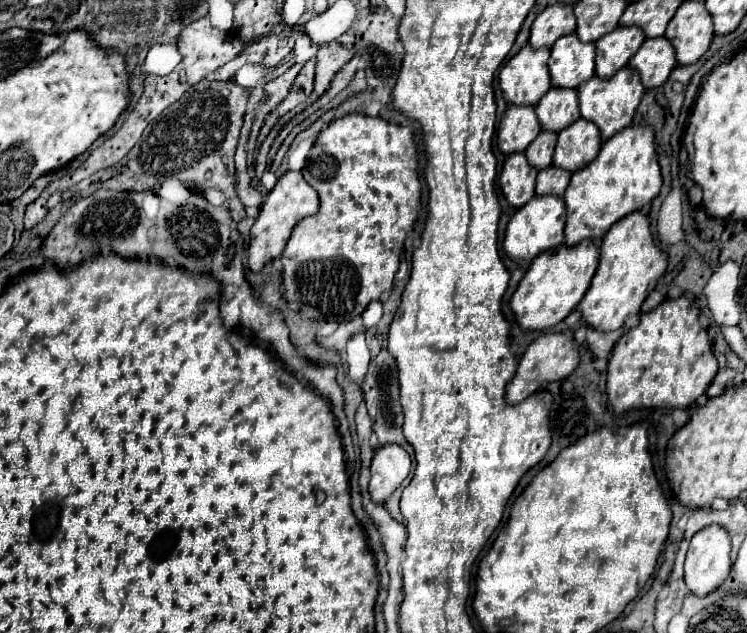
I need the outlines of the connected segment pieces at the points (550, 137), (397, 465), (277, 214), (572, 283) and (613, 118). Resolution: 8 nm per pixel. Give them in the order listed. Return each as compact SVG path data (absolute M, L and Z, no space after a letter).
M541 132L537 136L537 140L533 140L533 144L529 144L529 148L525 150L525 156L527 156L529 164L535 170L543 170L543 168L551 166L553 150L555 150L555 140L557 140L555 132Z
M385 446L375 450L371 462L371 500L383 504L407 478L411 470L411 458L401 446Z
M285 172L275 188L267 194L265 202L263 202L263 208L251 228L251 240L249 240L249 268L251 272L261 272L263 266L275 258L281 256L293 228L297 226L297 222L301 222L303 218L307 216L313 216L319 208L319 196L317 192L303 180L301 172Z
M583 240L575 248L561 246L557 248L557 252L545 252L545 256L533 260L523 280L519 282L519 288L511 296L511 310L521 330L529 332L553 328L563 318L567 318L585 296L591 278L597 270L597 264L599 264L599 250L595 248L593 240L587 242Z
M629 66L621 68L615 76L611 78L593 78L589 80L589 84L581 84L581 88L577 88L579 94L579 110L581 110L581 118L587 122L593 122L599 128L601 140L609 140L613 134L617 134L621 128L627 128L633 122L635 110L641 102L645 88L637 76L637 72L633 72Z

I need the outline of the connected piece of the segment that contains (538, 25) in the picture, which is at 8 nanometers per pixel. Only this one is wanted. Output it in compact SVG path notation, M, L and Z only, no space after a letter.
M553 4L547 10L543 10L533 26L531 26L531 38L529 38L529 46L531 48L551 48L555 44L557 38L567 36L575 32L575 16L573 16L573 8L571 4Z

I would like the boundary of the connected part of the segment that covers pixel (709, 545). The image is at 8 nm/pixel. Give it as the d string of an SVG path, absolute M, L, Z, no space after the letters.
M709 526L691 540L685 560L687 594L707 596L723 586L731 570L731 540L725 528Z

